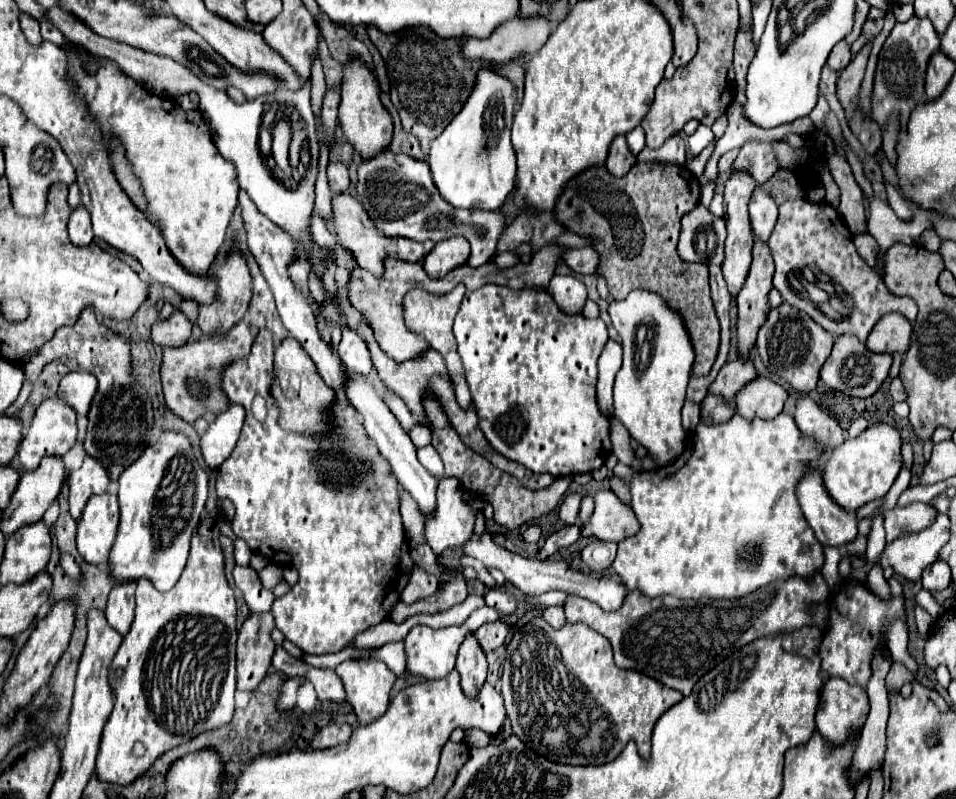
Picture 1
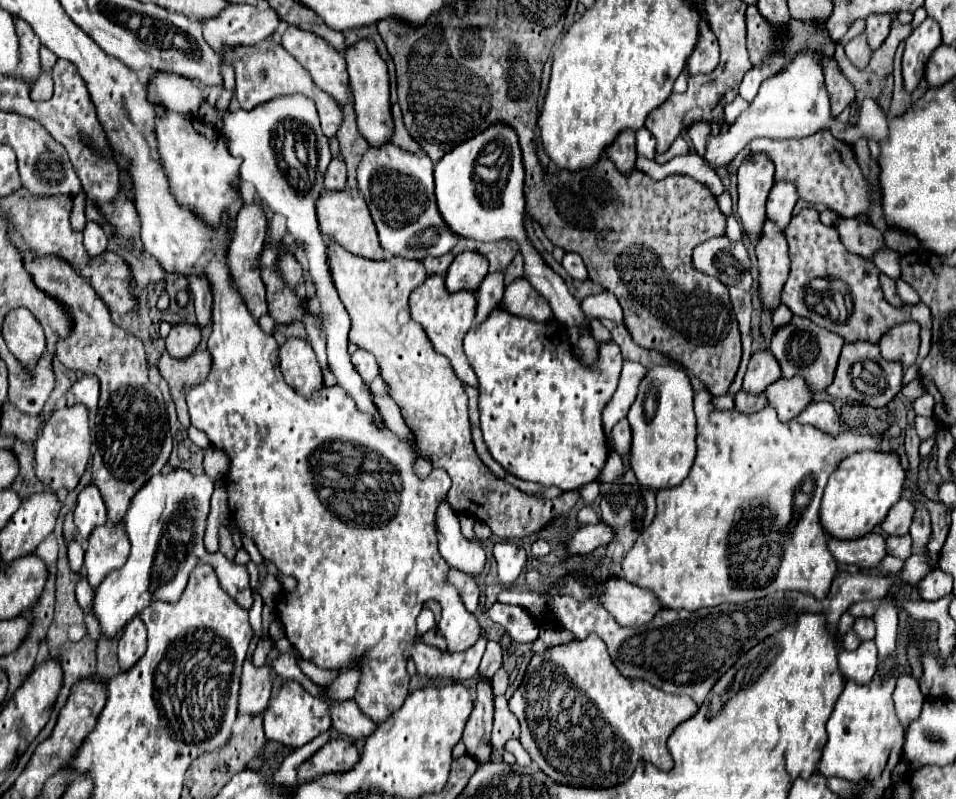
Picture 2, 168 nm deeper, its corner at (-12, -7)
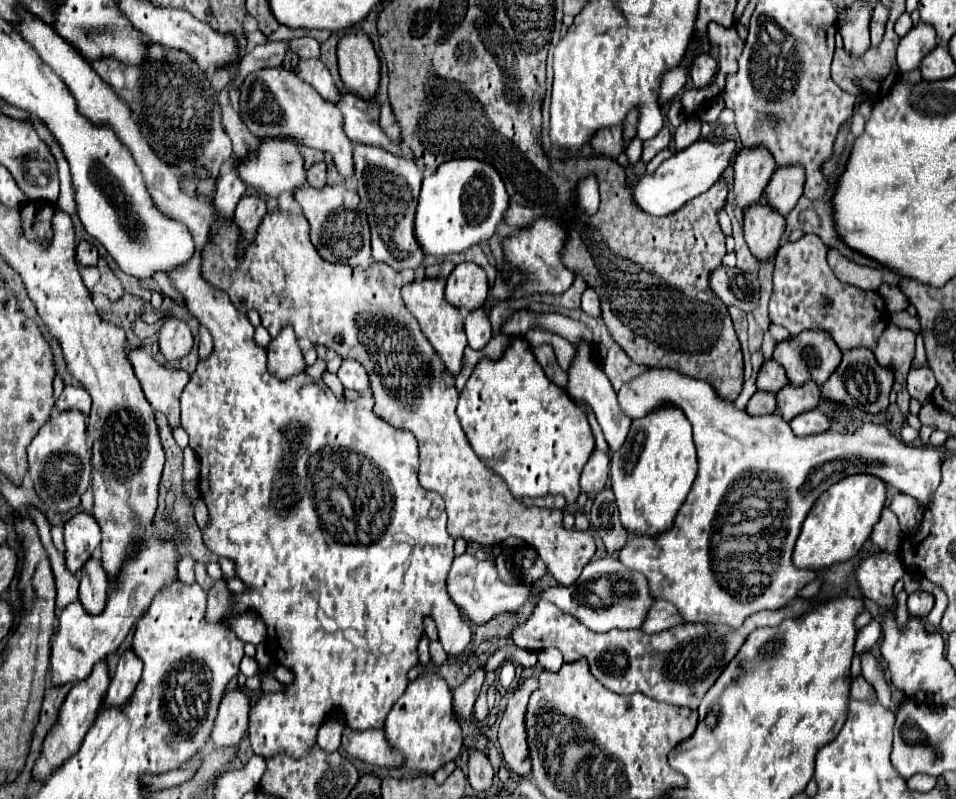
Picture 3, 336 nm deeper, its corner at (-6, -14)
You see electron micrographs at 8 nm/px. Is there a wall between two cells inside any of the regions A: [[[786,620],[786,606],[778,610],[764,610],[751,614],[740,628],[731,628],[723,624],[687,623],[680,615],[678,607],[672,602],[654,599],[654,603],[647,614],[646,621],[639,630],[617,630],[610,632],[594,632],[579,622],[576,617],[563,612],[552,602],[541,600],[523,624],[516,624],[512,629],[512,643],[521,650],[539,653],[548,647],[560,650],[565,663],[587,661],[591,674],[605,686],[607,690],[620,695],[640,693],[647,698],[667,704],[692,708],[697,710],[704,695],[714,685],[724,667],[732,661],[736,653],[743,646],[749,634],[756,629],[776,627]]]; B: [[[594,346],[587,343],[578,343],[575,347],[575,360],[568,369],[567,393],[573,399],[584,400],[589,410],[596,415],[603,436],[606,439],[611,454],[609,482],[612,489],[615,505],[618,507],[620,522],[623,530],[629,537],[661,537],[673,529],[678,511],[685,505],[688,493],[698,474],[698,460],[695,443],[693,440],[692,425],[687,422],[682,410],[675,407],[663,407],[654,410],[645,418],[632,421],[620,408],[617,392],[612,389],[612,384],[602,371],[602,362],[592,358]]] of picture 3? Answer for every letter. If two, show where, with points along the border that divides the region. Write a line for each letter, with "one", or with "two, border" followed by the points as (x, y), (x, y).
A: two, border (686, 623), (656, 633), (641, 631)
B: two, border (633, 421), (622, 445), (611, 454)

